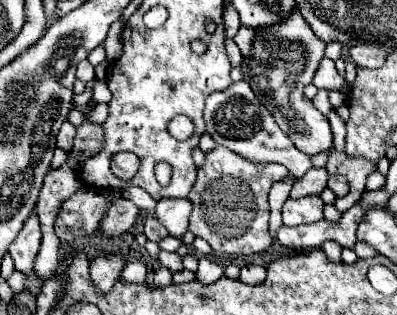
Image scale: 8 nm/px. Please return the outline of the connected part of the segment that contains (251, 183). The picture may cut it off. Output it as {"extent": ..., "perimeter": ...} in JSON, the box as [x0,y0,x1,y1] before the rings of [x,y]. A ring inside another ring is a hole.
{"extent":[188,147,288,255],"perimeter":[[[216,147],[198,169],[198,179],[188,195],[192,203],[190,231],[210,243],[214,251],[230,255],[254,255],[266,251],[274,239],[268,235],[268,191],[274,183],[288,179],[284,165],[252,165],[236,153]]]}

